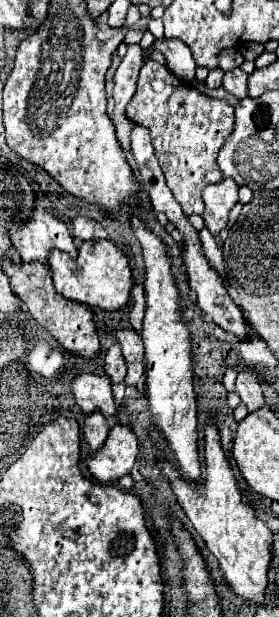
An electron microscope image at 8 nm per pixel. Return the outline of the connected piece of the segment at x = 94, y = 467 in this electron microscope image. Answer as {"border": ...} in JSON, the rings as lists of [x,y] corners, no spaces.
{"border":[[[114,425],[108,433],[106,443],[86,459],[86,467],[98,483],[112,483],[130,473],[136,455],[138,441],[132,429],[126,425]]]}

